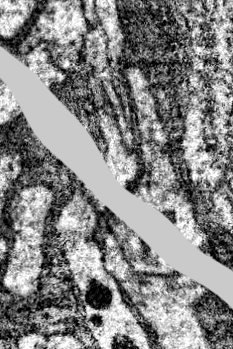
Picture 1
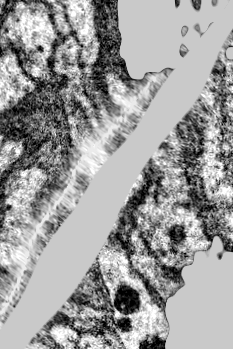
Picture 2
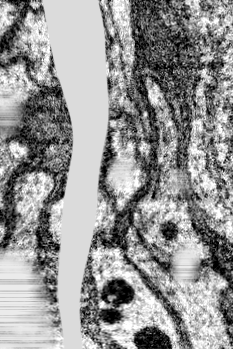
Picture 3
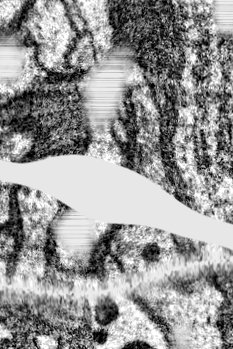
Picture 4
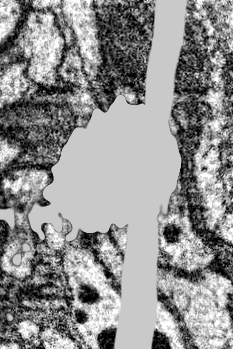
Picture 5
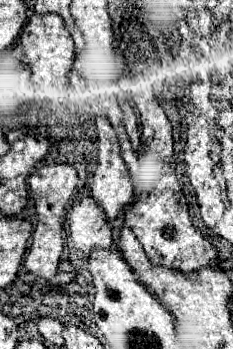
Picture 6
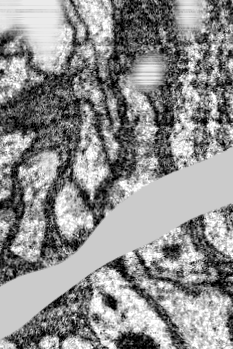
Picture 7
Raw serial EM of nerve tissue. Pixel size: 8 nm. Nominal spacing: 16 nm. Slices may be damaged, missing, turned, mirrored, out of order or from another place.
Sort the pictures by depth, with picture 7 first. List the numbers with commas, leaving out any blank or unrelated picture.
7, 6, 5, 4, 3, 2, 1

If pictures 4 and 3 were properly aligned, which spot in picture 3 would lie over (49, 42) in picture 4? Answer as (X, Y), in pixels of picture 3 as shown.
(37, 56)

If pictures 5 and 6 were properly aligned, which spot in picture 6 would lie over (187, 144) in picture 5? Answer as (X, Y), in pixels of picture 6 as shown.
(177, 142)

